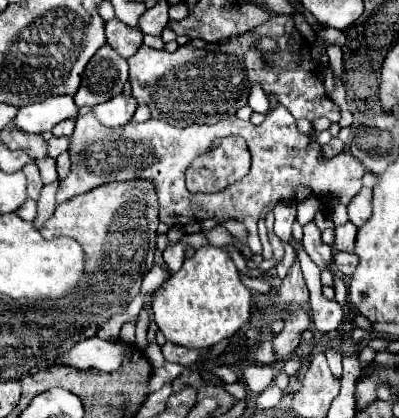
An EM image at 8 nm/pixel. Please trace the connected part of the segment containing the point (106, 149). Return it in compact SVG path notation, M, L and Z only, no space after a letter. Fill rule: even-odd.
M283 106L271 110L265 122L259 126L237 120L235 116L219 120L217 124L193 124L187 128L175 128L171 124L161 124L159 120L149 118L147 122L131 120L119 130L107 130L97 122L93 114L85 114L75 122L69 154L73 166L69 178L61 180L59 184L57 204L107 182L125 178L151 178L159 194L161 222L175 226L205 218L215 218L217 222L227 218L243 220L249 234L247 244L255 254L261 252L257 222L265 206L303 200L315 200L323 210L331 210L337 204L347 206L351 198L361 190L361 178L365 174L361 162L347 150L333 158L325 158L321 146L311 136L299 132L295 118ZM223 136L245 138L251 152L251 172L243 180L227 186L217 194L191 194L185 188L187 168L191 166L193 158L207 154L211 144Z

